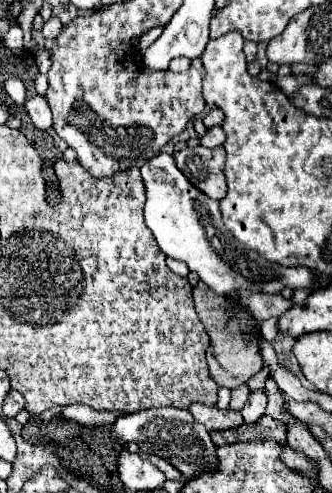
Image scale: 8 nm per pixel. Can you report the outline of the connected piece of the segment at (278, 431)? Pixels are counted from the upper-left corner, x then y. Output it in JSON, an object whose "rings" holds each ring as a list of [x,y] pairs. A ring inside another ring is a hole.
{"rings":[[[262,415],[264,419],[258,419],[258,423],[242,425],[242,435],[238,435],[240,441],[252,441],[252,439],[274,439],[278,443],[286,443],[286,425],[270,415]]]}

